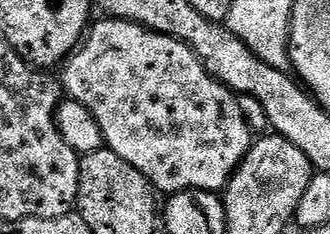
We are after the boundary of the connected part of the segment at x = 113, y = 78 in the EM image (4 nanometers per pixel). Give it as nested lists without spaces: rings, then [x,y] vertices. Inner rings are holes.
[[[104,19],[86,31],[77,51],[60,65],[59,83],[68,99],[91,110],[99,130],[103,130],[105,147],[135,166],[158,193],[220,193],[255,143],[242,101],[218,82],[181,40],[153,32],[133,20]]]

